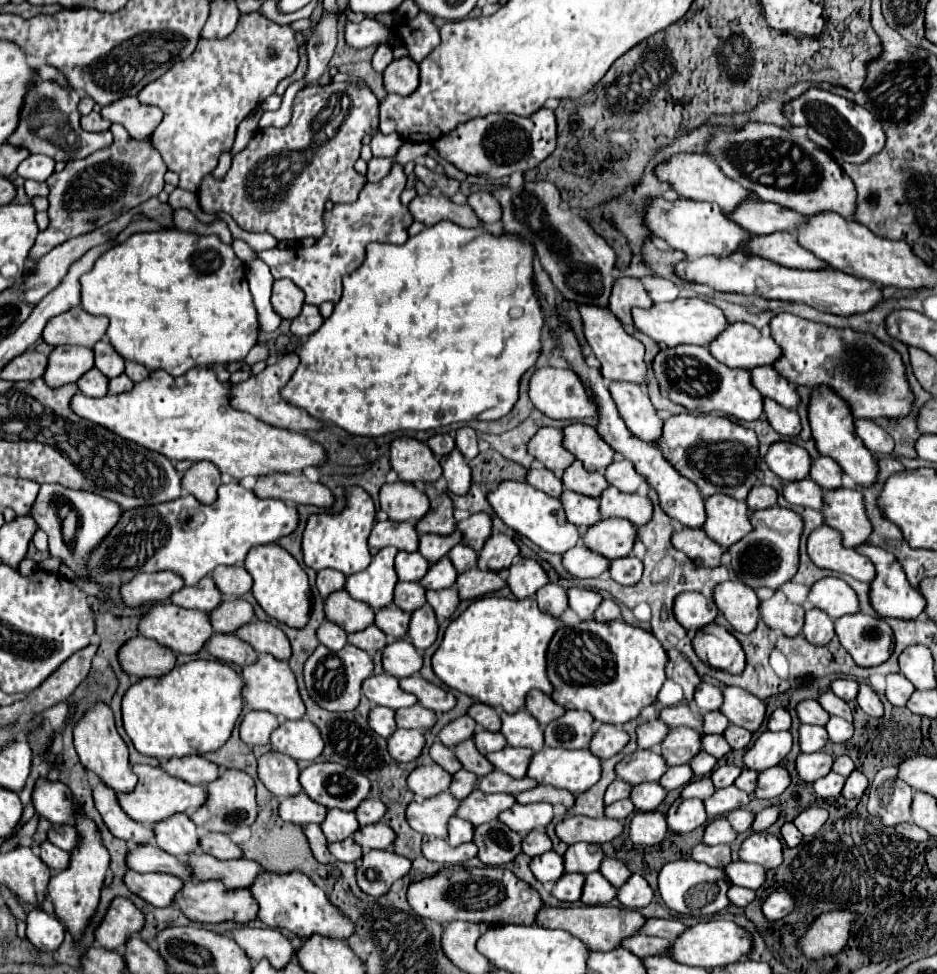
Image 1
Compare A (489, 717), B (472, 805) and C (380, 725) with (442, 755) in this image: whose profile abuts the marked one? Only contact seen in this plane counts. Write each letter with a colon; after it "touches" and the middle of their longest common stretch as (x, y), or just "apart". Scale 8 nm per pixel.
A: apart
B: apart
C: apart

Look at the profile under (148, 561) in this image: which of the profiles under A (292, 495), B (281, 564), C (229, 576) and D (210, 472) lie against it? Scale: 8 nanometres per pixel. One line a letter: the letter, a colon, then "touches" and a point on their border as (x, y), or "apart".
A: touches (273, 498)
B: touches (257, 546)
C: touches (226, 567)
D: touches (199, 500)

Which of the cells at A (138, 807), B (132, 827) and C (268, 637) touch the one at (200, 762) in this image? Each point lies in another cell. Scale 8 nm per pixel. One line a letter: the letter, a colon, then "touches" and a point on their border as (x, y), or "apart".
A: touches (180, 778)
B: apart
C: apart

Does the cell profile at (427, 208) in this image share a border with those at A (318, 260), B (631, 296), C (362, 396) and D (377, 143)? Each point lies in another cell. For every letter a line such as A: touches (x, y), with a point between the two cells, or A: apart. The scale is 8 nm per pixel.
A: touches (410, 213)
B: apart
C: touches (455, 223)
D: apart

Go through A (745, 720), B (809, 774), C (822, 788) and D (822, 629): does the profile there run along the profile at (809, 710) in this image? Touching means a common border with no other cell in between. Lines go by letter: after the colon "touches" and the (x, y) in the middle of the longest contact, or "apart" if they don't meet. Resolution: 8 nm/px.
A: apart
B: apart
C: apart
D: apart

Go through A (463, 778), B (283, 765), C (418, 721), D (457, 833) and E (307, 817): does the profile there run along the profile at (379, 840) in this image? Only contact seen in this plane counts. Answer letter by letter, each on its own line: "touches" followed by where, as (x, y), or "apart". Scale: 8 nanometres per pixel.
A: apart
B: apart
C: apart
D: apart
E: apart

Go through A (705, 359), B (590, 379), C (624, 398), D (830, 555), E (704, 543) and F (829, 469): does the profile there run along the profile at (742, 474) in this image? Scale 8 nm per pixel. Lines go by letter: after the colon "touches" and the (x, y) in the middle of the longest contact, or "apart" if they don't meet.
A: touches (718, 414)
B: touches (680, 472)
C: touches (662, 432)
D: apart
E: apart
F: apart

